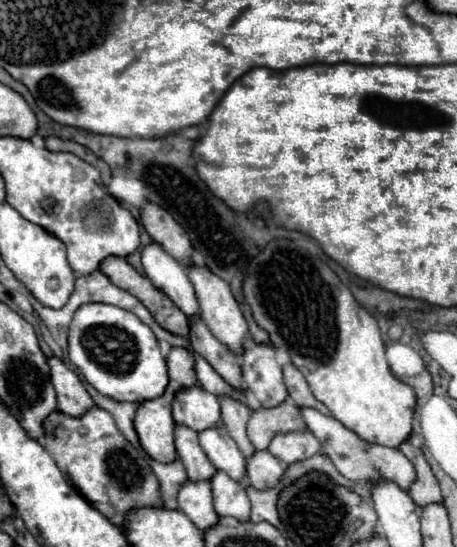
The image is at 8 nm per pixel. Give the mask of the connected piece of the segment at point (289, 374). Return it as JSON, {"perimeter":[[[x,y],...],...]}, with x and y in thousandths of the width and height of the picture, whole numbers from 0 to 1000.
{"perimeter":[[[626,665],[626,669],[621,669],[621,698],[626,698],[626,709],[630,709],[639,731],[648,735],[648,742],[678,742],[678,746],[691,746],[691,750],[705,753],[705,757],[722,757],[718,746],[713,746],[709,739],[700,739],[700,735],[683,724],[665,684],[661,684],[643,665]]]}

